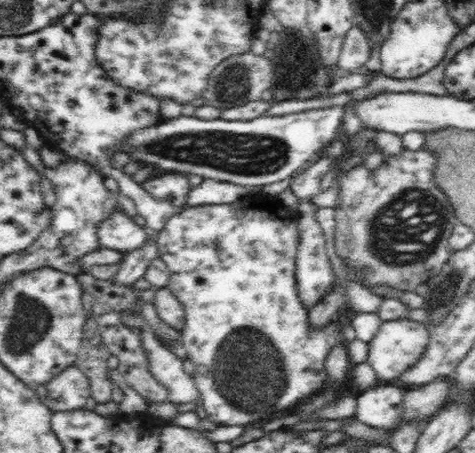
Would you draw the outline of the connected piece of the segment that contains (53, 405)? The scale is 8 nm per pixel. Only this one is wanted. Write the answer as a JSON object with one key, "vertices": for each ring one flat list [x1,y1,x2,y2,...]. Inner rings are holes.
{"vertices":[[74,364,65,368,47,382,46,405,52,412,84,409,86,400,91,396,89,378]]}

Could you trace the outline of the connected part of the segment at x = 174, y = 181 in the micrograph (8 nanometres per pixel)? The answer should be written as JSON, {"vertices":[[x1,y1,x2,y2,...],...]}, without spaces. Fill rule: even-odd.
{"vertices":[[167,172,154,180,142,182,141,186,156,200,168,201,173,207,181,209,192,190,186,177,187,174]]}

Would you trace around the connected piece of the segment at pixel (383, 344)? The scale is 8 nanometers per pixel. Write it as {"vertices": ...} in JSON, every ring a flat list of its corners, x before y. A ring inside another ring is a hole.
{"vertices":[[404,318,383,322,376,336,367,342,369,344,367,363,375,370,379,379,392,382,424,354,430,336,429,326,418,321]]}

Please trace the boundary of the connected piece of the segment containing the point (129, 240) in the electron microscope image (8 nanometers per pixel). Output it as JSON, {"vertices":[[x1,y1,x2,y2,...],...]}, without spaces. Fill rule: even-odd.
{"vertices":[[117,208,98,224,98,240,103,248,118,252,132,252,142,248,150,234]]}

